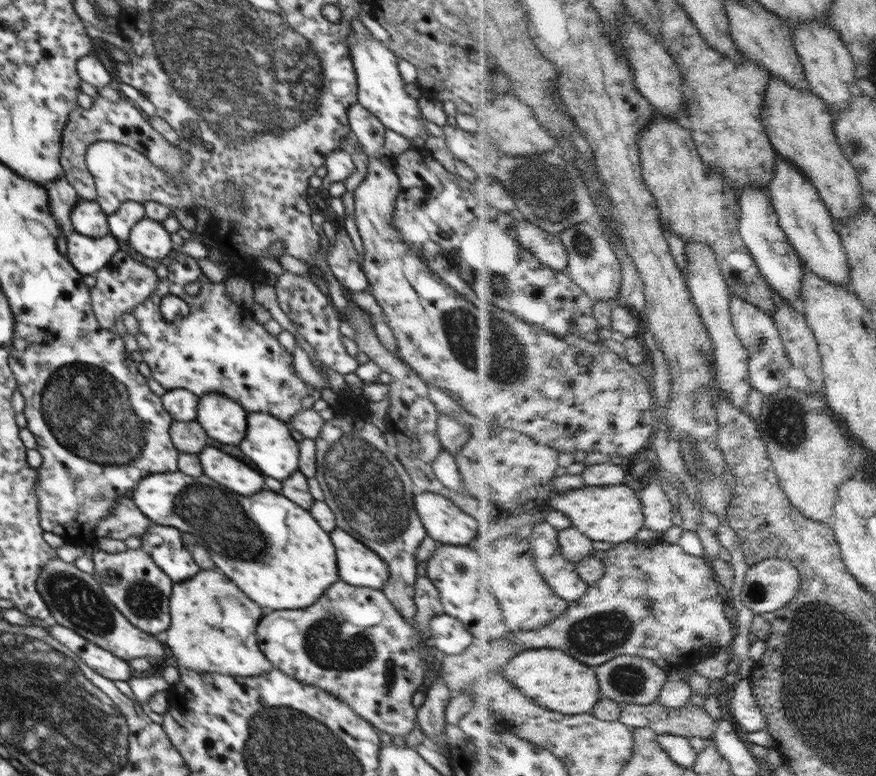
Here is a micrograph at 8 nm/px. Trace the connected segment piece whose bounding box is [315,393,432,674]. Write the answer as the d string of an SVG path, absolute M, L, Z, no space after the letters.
M354 393L339 395L339 397L343 401L342 409L335 410L336 415L334 419L325 421L325 425L322 427L322 430L320 431L320 436L315 439L315 445L317 448L316 449L317 469L315 478L318 480L320 488L324 493L325 498L324 502L332 509L332 512L334 512L335 514L338 528L346 530L346 532L349 532L350 536L354 536L356 540L362 540L362 544L366 544L368 548L371 548L374 552L377 552L378 556L381 556L387 562L387 565L389 566L389 579L385 582L385 587L384 590L382 590L382 592L388 597L388 600L390 600L390 602L402 613L402 616L413 626L413 629L417 632L417 635L419 636L419 651L421 652L421 657L423 658L423 667L425 668L424 674L426 674L429 671L427 670L427 667L430 665L432 658L429 656L427 650L424 649L424 643L421 639L421 634L419 634L420 630L424 628L419 626L415 622L415 614L418 611L418 608L414 602L415 582L417 577L419 576L418 573L416 573L416 566L418 566L418 562L417 558L415 557L415 554L418 545L422 542L422 539L427 535L426 529L424 528L424 525L422 524L422 521L420 520L420 517L418 516L418 513L416 512L415 509L414 494L417 491L415 491L413 482L411 481L408 472L402 466L402 463L397 459L395 453L390 451L390 446L386 444L384 437L382 437L383 432L380 431L380 429L378 429L378 427L376 427L375 425L372 425L372 423L368 423L369 411L367 405L369 400L363 397L362 394L356 396Z

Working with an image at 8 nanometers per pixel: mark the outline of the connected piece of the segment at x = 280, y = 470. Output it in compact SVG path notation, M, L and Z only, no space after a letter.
M265 412L247 413L248 434L240 444L240 450L248 460L254 462L256 470L260 470L264 478L272 478L282 482L299 471L299 442L290 435L290 426Z

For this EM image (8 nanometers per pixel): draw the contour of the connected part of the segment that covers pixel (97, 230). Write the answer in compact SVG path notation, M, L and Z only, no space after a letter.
M81 199L70 212L73 231L94 238L110 235L108 215L92 200Z

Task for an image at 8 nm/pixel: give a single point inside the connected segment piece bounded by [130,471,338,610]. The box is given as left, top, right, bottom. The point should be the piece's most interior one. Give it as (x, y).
(274, 551)

